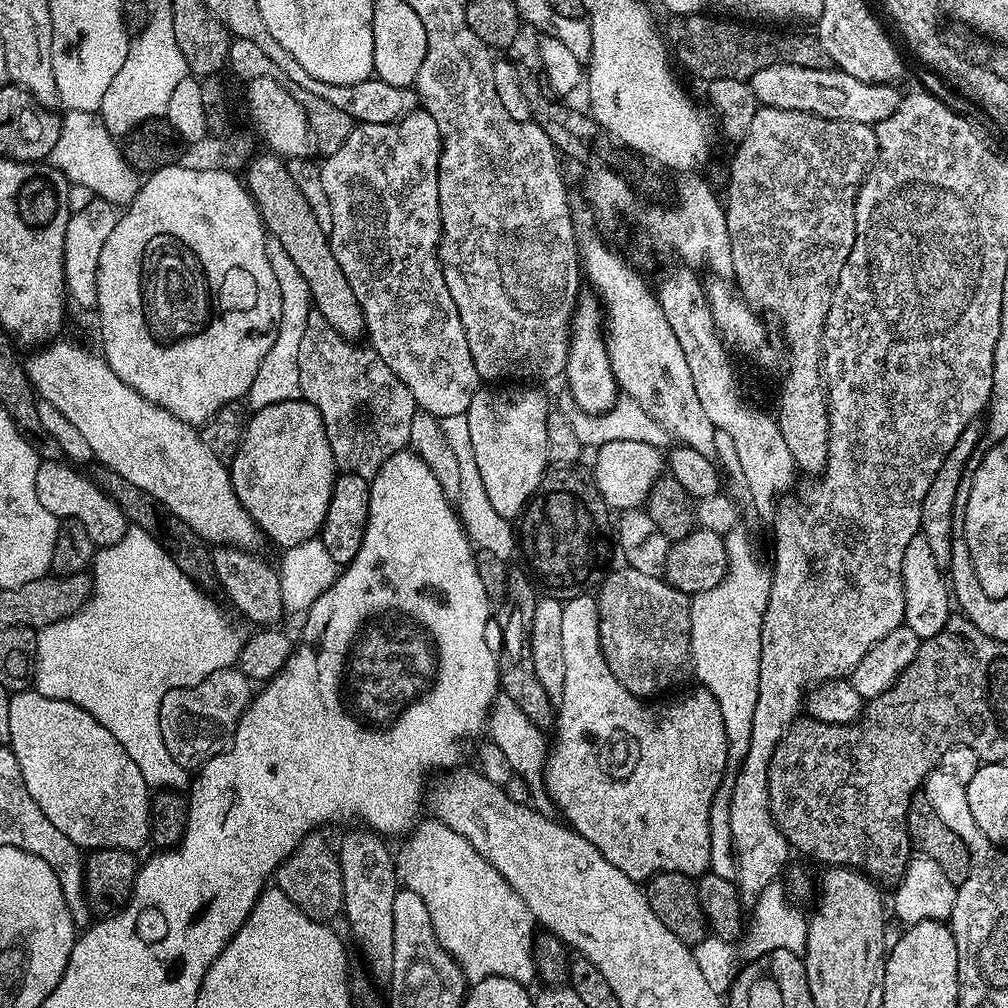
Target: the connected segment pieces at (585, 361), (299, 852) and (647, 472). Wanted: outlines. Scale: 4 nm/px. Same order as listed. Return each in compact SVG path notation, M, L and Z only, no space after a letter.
M587 294L579 297L572 312L568 334L568 361L563 379L568 380L567 395L587 413L607 413L618 399L618 385L608 357L608 341L602 327L602 304L599 299L591 300Z
M313 830L302 838L302 842L290 855L284 859L283 864L276 869L274 873L275 887L282 890L282 894L286 894L286 898L290 898L290 902L294 902L294 906L298 906L312 920L321 922L331 921L331 916L339 917L344 906L344 891L342 890L342 870L337 853L328 845L328 840L324 836L319 836L319 831Z
M606 442L597 447L594 454L596 461L592 464L590 479L600 491L605 505L617 513L628 512L631 508L644 508L648 503L652 484L658 482L658 478L666 472L665 453L659 447L646 442Z

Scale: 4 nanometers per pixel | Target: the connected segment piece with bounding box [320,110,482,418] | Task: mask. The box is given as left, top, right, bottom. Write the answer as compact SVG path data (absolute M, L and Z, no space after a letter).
M423 110L403 116L401 120L393 124L362 124L357 123L351 134L320 164L322 174L322 186L326 189L326 198L330 198L330 214L332 215L332 231L328 233L328 241L334 250L334 258L338 258L338 266L342 266L342 274L346 274L346 282L350 290L354 290L354 298L362 306L364 315L364 327L370 347L376 351L406 382L410 394L414 394L417 409L423 410L437 418L443 418L450 414L465 414L476 391L482 387L482 381L478 370L474 370L474 358L470 358L470 342L466 342L466 330L462 326L462 318L458 314L458 306L454 306L454 298L450 298L450 290L446 290L446 278L440 269L440 203L438 202L438 178L440 177L440 135L438 134L438 122L430 118L430 114Z

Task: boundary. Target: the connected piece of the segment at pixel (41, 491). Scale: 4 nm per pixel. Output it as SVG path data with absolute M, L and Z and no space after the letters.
M41 460L34 478L38 502L42 502L42 506L46 506L46 510L50 510L50 514L61 521L82 522L82 526L86 526L86 534L90 534L97 549L114 546L114 542L121 540L130 527L124 512L98 487L91 475L83 476L75 470L80 471L64 460Z

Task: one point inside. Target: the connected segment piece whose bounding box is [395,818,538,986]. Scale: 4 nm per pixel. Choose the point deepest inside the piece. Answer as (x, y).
(478, 918)

